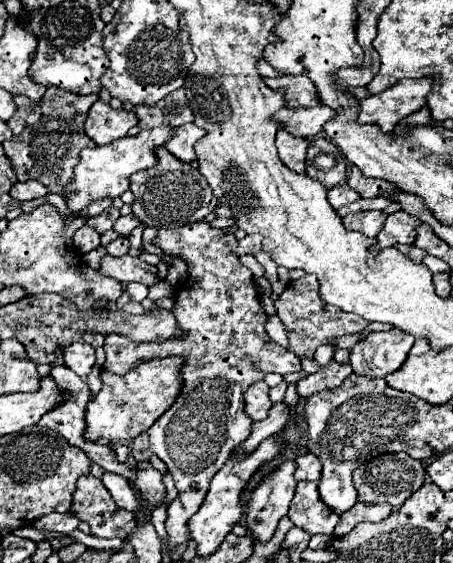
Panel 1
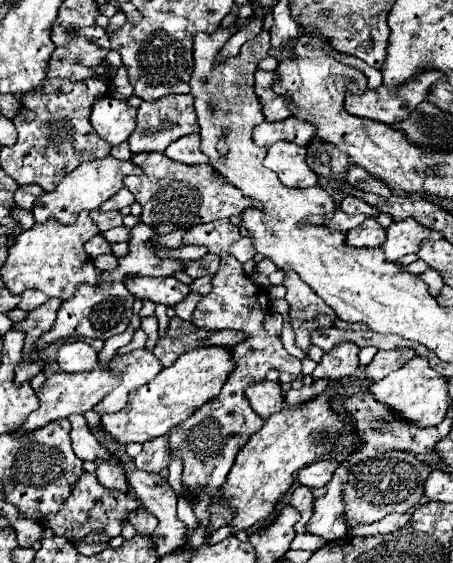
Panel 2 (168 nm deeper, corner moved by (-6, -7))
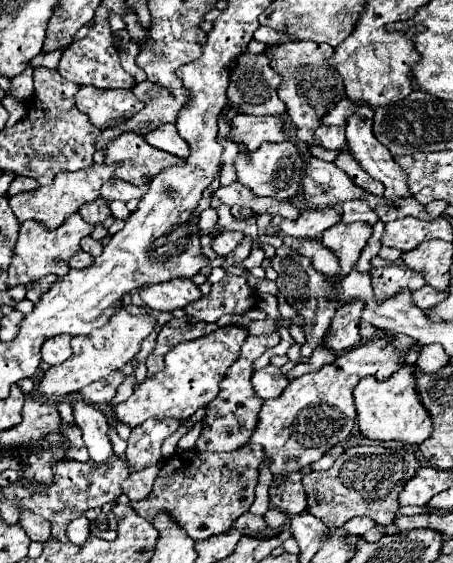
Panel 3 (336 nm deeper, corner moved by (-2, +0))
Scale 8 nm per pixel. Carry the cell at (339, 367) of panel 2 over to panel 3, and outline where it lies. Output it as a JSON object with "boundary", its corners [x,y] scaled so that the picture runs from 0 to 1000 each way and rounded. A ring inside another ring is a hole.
{"boundary":[[[781,535],[773,542],[759,542],[742,552],[728,584],[720,591],[715,613],[724,620],[737,620],[742,627],[755,627],[764,620],[777,620],[786,609],[795,609],[795,560],[804,552],[804,535]]]}

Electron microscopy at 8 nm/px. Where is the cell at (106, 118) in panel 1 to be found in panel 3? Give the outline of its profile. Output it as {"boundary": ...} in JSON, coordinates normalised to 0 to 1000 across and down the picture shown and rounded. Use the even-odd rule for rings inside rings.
{"boundary":[[[177,155],[163,172],[163,183],[216,229],[230,229],[234,218],[247,211],[291,208],[318,190],[318,183],[300,176],[287,158],[216,155]]]}

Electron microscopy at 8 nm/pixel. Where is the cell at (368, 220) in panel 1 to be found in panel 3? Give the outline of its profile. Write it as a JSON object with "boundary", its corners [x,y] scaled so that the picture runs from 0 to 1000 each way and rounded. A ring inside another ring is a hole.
{"boundary":[[[746,396],[728,403],[720,414],[711,414],[711,425],[706,425],[711,435],[728,442],[751,464],[746,492],[759,492],[781,478],[795,456],[795,446],[804,442],[817,417],[821,417],[821,403],[799,396],[768,396],[768,400]]]}

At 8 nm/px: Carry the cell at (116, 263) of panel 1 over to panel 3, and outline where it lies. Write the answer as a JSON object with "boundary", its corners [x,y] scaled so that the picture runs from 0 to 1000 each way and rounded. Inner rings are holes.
{"boundary":[[[384,496],[349,506],[313,510],[313,531],[331,549],[344,552],[384,552],[406,549],[415,538],[446,528],[442,513],[419,496]]]}

